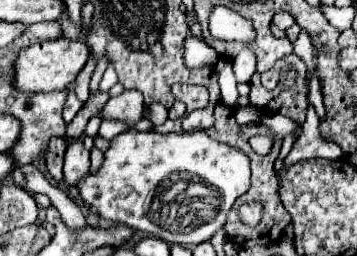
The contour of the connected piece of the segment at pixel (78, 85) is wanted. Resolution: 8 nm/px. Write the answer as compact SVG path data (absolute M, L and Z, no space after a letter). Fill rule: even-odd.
M91 50L90 59L88 59L84 69L79 73L75 81L75 93L82 103L85 103L89 98L89 82L96 65L97 61L94 59Z

